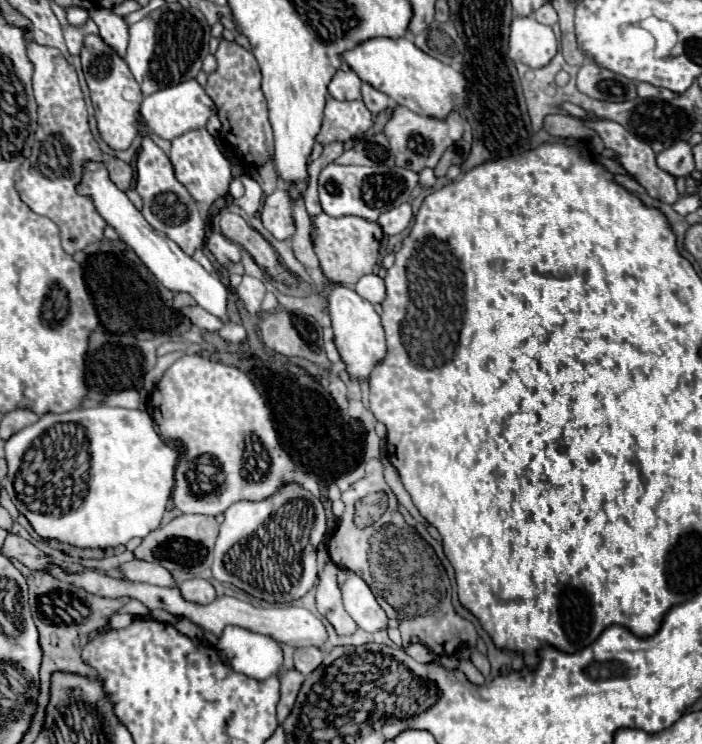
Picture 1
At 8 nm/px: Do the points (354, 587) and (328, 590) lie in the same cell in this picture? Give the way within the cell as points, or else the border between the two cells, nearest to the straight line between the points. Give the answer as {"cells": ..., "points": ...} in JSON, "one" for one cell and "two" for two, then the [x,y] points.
{"cells":"two","points":[[341,588],[344,607],[346,608],[348,615],[350,615],[350,617],[354,619],[358,629]]}

